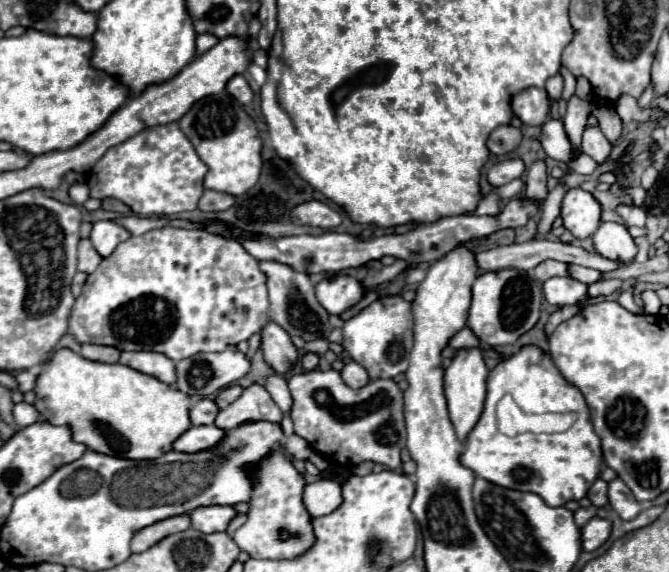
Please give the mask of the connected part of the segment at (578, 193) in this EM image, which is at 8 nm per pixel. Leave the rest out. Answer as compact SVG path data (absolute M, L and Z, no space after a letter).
M581 187L569 189L561 203L561 219L567 231L577 239L591 237L599 227L599 203Z

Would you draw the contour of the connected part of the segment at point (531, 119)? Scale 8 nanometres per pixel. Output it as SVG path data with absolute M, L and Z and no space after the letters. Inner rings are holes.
M529 87L511 99L511 109L513 115L519 117L525 125L543 125L549 113L547 91Z

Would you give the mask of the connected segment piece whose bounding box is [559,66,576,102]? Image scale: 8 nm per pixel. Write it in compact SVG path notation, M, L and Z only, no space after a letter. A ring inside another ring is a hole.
M564 66L560 68L559 72L564 80L564 89L561 96L566 102L568 102L569 99L575 94L576 79Z

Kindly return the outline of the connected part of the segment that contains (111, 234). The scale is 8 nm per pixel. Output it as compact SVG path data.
M97 221L93 225L93 231L91 231L91 243L95 247L95 251L101 255L101 257L107 257L111 255L119 243L127 241L131 237L131 233L115 223L115 221Z

